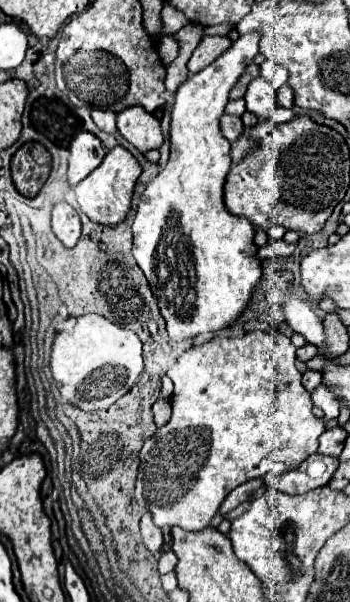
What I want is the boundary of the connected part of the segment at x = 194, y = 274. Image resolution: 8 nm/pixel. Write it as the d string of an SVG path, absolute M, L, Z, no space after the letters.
M255 31L241 35L215 63L191 75L179 87L171 109L171 159L163 171L147 183L133 221L133 257L159 301L169 337L177 343L195 339L203 333L211 333L215 337L215 333L235 323L249 307L253 291L263 277L263 263L257 257L259 249L253 243L255 227L245 217L235 217L229 213L223 205L223 183L231 167L231 143L219 129L219 117L229 101L231 87L257 53L259 33Z

